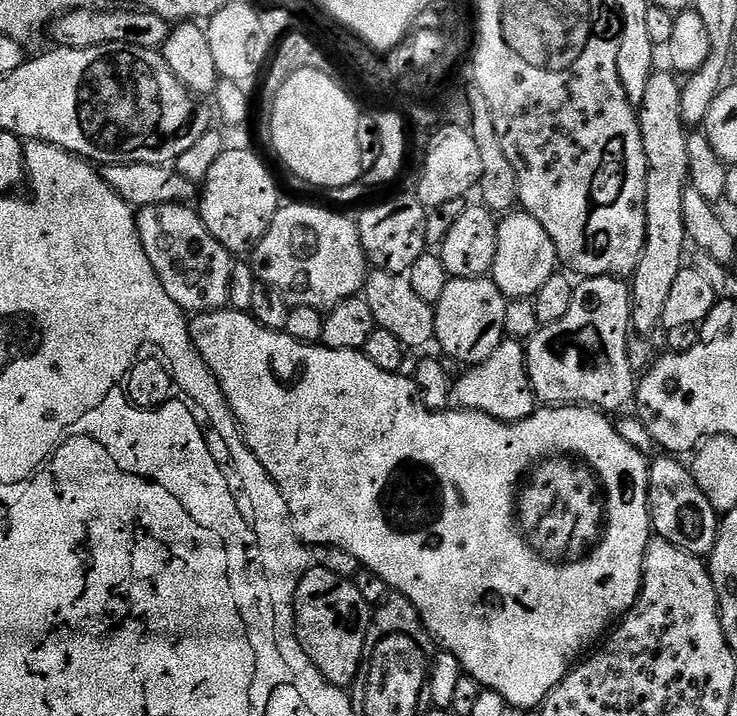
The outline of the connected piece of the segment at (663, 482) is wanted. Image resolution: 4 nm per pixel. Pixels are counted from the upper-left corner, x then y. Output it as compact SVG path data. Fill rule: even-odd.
M661 455L661 460L651 461L650 489L648 507L652 509L652 531L657 537L690 554L707 558L712 555L716 540L720 534L721 517L714 506L710 506L710 498L702 494L698 482L692 477L691 471L679 464L679 459L671 455Z

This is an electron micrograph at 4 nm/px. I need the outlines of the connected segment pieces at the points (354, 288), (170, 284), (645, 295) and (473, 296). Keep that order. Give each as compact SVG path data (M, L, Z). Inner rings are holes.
M285 203L262 242L252 249L250 263L257 281L282 294L289 306L310 306L325 314L357 295L370 271L357 221L312 204Z
M155 204L136 212L138 234L150 258L150 266L158 274L166 294L174 298L185 313L218 312L229 307L230 278L232 277L233 253L227 252L206 230L199 211L183 204Z
M653 71L646 85L646 95L638 105L642 150L646 150L646 242L642 258L630 277L632 294L632 323L641 337L651 337L651 332L664 323L666 301L670 289L678 279L681 268L685 267L684 244L688 240L683 224L683 195L690 187L690 150L688 149L689 129L682 118L681 81L671 71Z
M491 278L449 279L436 309L436 339L443 355L454 358L459 364L471 366L486 362L494 350L505 340L506 306L508 297L498 290Z

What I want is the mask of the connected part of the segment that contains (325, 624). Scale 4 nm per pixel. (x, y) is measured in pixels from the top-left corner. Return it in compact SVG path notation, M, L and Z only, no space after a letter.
M309 567L296 591L296 637L314 666L336 688L351 689L366 659L373 609L358 594L351 579L330 574L330 570Z

